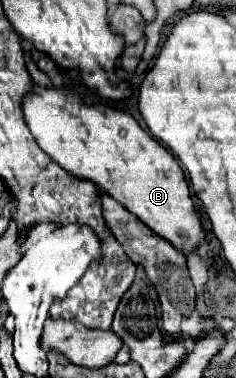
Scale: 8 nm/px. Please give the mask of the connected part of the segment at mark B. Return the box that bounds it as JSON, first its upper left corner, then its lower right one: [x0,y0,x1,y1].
[22,84,206,256]

